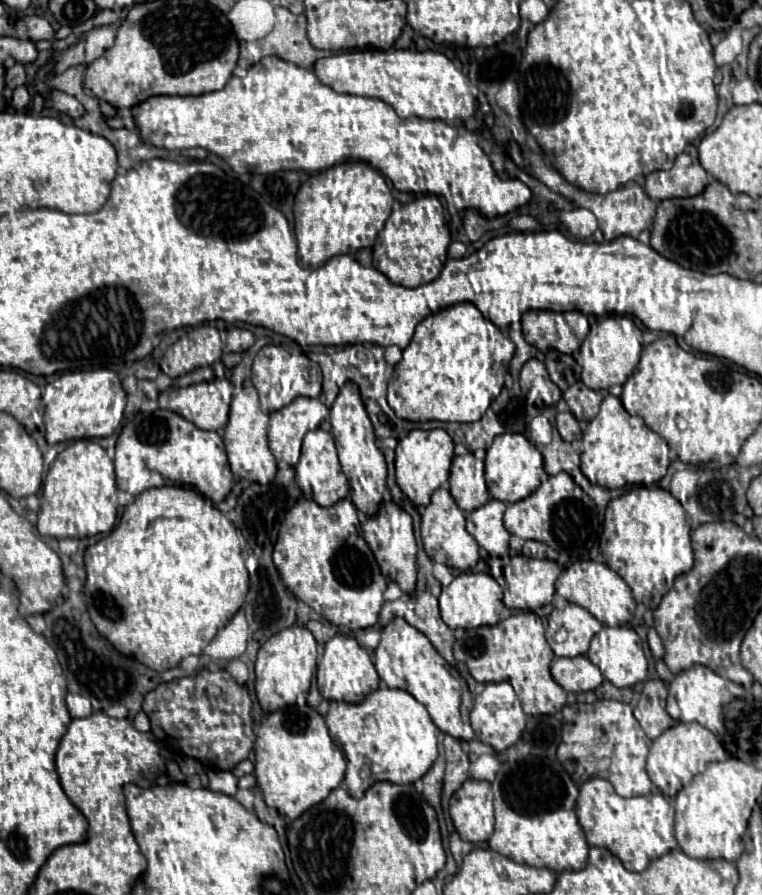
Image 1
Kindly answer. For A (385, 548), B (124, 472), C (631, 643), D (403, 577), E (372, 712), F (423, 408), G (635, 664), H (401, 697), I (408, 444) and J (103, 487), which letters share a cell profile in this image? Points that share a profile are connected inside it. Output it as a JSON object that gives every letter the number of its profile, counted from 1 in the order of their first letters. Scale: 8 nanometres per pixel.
{"A":1,"B":2,"C":3,"D":1,"E":4,"F":5,"G":3,"H":4,"I":6,"J":7}

